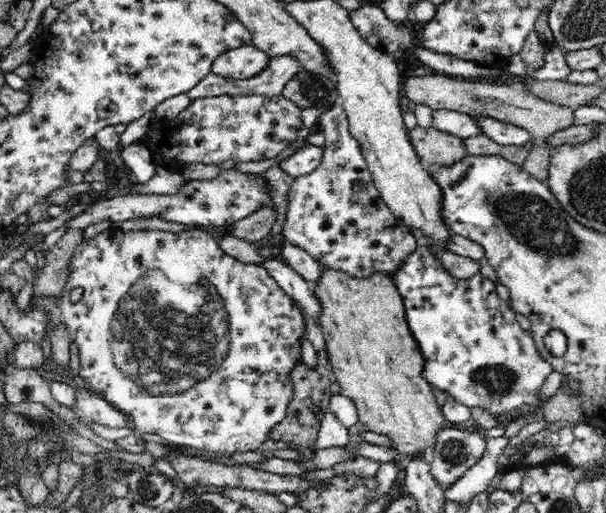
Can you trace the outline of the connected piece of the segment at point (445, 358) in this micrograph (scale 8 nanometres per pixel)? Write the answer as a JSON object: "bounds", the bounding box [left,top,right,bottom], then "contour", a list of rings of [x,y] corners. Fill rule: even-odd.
{"bounds":[393,248,554,421],"contour":[[[427,248],[415,251],[407,256],[393,280],[405,302],[408,325],[422,349],[425,380],[431,382],[431,386],[448,392],[450,398],[458,403],[486,409],[499,421],[512,418],[521,404],[529,404],[531,410],[540,408],[536,398],[554,368],[540,356],[529,332],[520,328],[510,304],[497,294],[497,284],[481,273],[469,279],[454,278],[434,256]]]}

